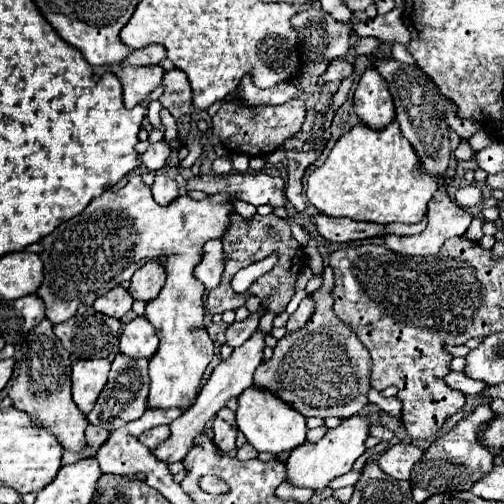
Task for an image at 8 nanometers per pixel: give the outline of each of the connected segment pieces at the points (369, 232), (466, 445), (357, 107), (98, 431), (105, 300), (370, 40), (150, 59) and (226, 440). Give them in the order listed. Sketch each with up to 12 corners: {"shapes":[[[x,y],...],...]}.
{"shapes":[[[314,213],[316,231],[332,243],[370,239],[384,227]],[[480,405],[438,437],[412,469],[418,503],[470,491],[494,467],[478,433]],[[376,69],[358,81],[354,111],[370,129],[394,119],[394,103]],[[88,425],[86,441],[96,451],[110,437],[104,427]],[[124,287],[110,289],[92,307],[120,319],[134,299]],[[362,37],[354,49],[358,55],[370,55],[378,49],[378,39]],[[162,45],[132,51],[122,65],[158,65],[166,57]],[[214,419],[214,443],[230,453],[236,449],[236,429]]]}

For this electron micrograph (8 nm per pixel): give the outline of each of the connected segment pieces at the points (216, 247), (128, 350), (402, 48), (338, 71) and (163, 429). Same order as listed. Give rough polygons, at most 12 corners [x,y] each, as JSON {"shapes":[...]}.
{"shapes":[[[222,241],[204,245],[204,257],[194,269],[208,289],[218,287],[224,271]],[[146,317],[124,325],[120,353],[152,359],[158,335]],[[392,43],[392,57],[414,65],[406,45]],[[344,59],[328,65],[320,85],[342,81],[352,75],[352,65]],[[166,425],[150,429],[140,435],[140,443],[154,449],[170,437]]]}

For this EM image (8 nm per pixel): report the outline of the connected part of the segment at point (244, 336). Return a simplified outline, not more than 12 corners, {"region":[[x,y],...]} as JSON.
{"region":[[260,315],[236,321],[226,329],[226,345],[238,347],[256,331]]}

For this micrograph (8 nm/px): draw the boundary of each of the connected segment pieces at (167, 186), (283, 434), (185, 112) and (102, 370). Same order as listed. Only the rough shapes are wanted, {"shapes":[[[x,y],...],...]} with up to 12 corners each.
{"shapes":[[[156,175],[152,197],[168,205],[178,197],[176,181]],[[250,385],[236,425],[258,451],[306,441],[306,417]],[[166,71],[162,107],[190,121],[192,89],[186,73]],[[108,359],[72,365],[72,397],[84,415],[108,381]]]}

